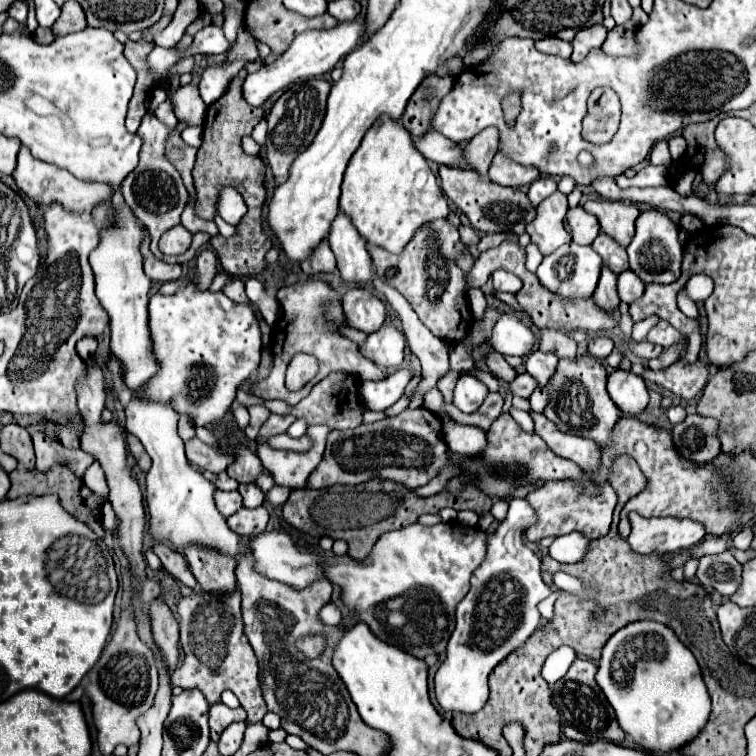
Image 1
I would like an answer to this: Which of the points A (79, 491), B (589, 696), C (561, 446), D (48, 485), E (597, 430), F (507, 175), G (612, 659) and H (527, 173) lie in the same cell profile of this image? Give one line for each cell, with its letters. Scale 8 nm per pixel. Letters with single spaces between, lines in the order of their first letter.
A D
B
C
E
F H
G

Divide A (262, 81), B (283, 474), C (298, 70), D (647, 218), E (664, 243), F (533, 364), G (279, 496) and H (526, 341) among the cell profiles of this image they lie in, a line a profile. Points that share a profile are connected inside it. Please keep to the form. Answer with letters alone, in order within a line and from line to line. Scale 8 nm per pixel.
A C
B
D E
F
G
H

